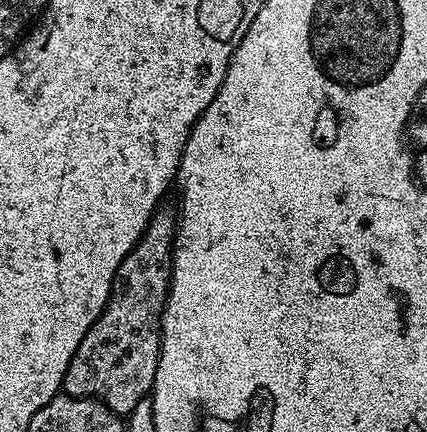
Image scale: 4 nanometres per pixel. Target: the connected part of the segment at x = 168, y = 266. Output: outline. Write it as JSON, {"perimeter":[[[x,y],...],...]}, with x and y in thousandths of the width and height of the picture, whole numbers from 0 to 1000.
{"perimeter":[[[368,481],[319,569],[286,600],[239,729],[183,794],[164,850],[155,850],[148,907],[162,919],[222,919],[258,951],[297,961],[356,907],[375,829],[375,731],[403,644],[403,581],[415,495]]]}

